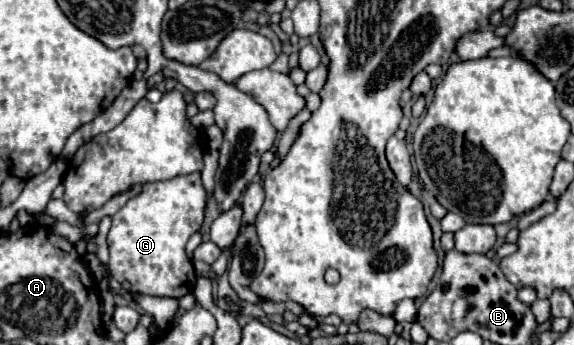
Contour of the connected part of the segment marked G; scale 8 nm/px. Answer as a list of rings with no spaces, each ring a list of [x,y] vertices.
[[[200,172],[144,184],[140,194],[132,196],[112,218],[112,228],[108,232],[112,276],[120,284],[128,282],[130,290],[140,294],[168,298],[190,294],[196,282],[196,270],[184,246],[188,238],[200,230],[204,206],[206,190]]]

